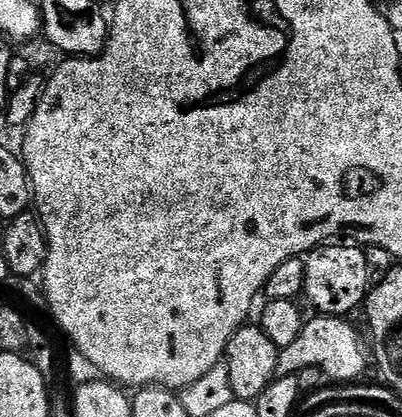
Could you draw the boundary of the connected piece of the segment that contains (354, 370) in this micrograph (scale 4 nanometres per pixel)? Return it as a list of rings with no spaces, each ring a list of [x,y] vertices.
[[[312,317],[307,320],[298,333],[295,341],[279,348],[280,356],[276,366],[277,376],[291,375],[296,377],[302,371],[318,371],[329,380],[340,385],[348,385],[364,371],[364,366],[370,363],[370,359],[364,356],[366,343],[360,340],[360,335],[348,324],[349,320],[344,317]]]

